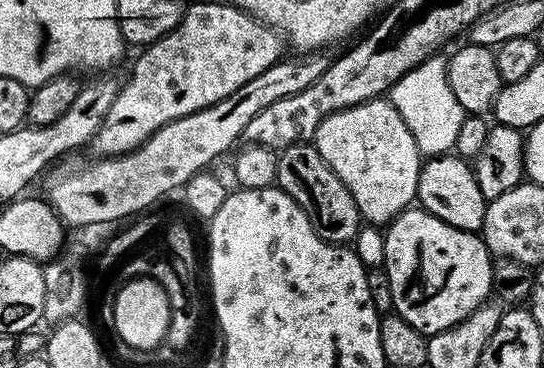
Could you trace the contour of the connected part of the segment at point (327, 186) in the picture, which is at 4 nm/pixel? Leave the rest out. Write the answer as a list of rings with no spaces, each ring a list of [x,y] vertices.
[[[311,142],[295,143],[283,148],[277,154],[278,169],[276,170],[275,186],[278,186],[310,217],[310,225],[314,225],[314,233],[328,243],[348,245],[355,240],[362,226],[360,210],[354,205],[354,197],[350,197],[350,189],[342,185],[338,173],[322,161],[322,153]]]

